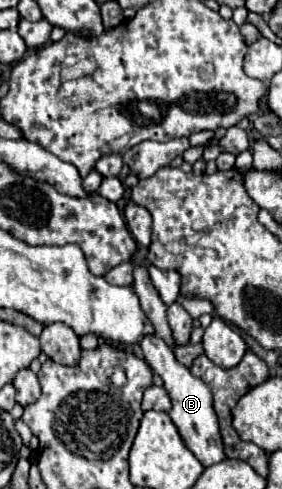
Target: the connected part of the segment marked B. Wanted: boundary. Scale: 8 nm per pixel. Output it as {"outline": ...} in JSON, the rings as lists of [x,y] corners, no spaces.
{"outline":[[[145,336],[139,346],[143,350],[145,362],[151,366],[153,372],[157,372],[163,378],[163,386],[165,386],[169,398],[171,398],[169,416],[171,416],[173,424],[177,426],[177,430],[179,430],[185,446],[195,454],[195,458],[203,466],[211,466],[211,464],[217,464],[217,462],[225,460],[217,414],[213,412],[213,394],[211,394],[209,386],[201,378],[193,376],[187,366],[179,364],[177,358],[175,358],[175,354],[173,354],[173,348],[167,346],[161,338]]]}

